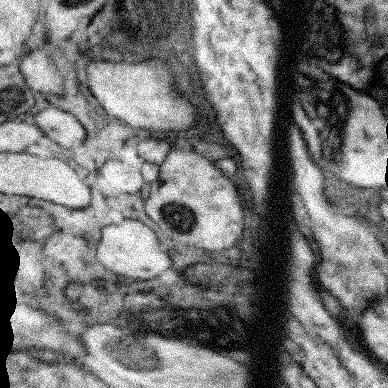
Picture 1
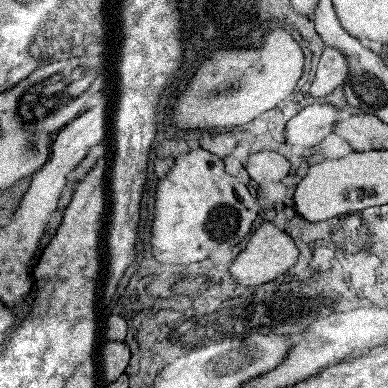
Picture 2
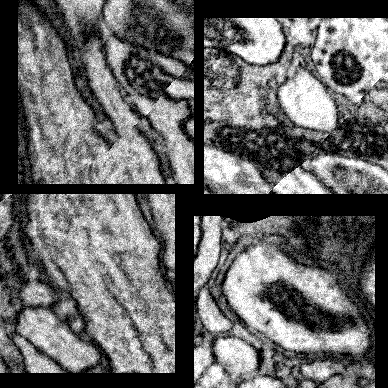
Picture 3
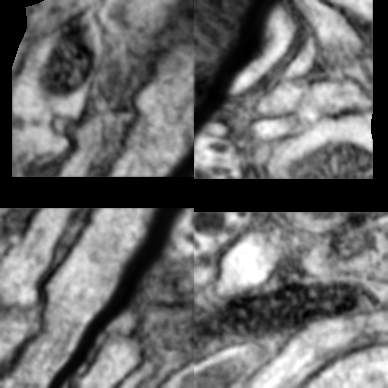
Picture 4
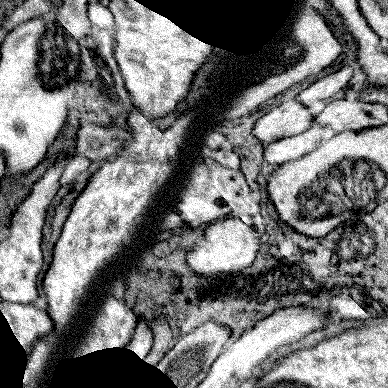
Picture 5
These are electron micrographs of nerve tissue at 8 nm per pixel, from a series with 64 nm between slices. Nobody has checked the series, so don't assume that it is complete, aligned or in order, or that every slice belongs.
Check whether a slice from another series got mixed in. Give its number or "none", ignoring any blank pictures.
none

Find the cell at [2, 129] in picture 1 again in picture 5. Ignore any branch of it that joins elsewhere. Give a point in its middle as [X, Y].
[348, 115]

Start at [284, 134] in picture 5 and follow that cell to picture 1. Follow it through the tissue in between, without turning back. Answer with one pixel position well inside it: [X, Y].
[61, 127]

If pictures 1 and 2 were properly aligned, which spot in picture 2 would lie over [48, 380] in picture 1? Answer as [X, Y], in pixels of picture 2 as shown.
[352, 380]

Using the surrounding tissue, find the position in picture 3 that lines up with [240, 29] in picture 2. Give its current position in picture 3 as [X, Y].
[299, 260]

